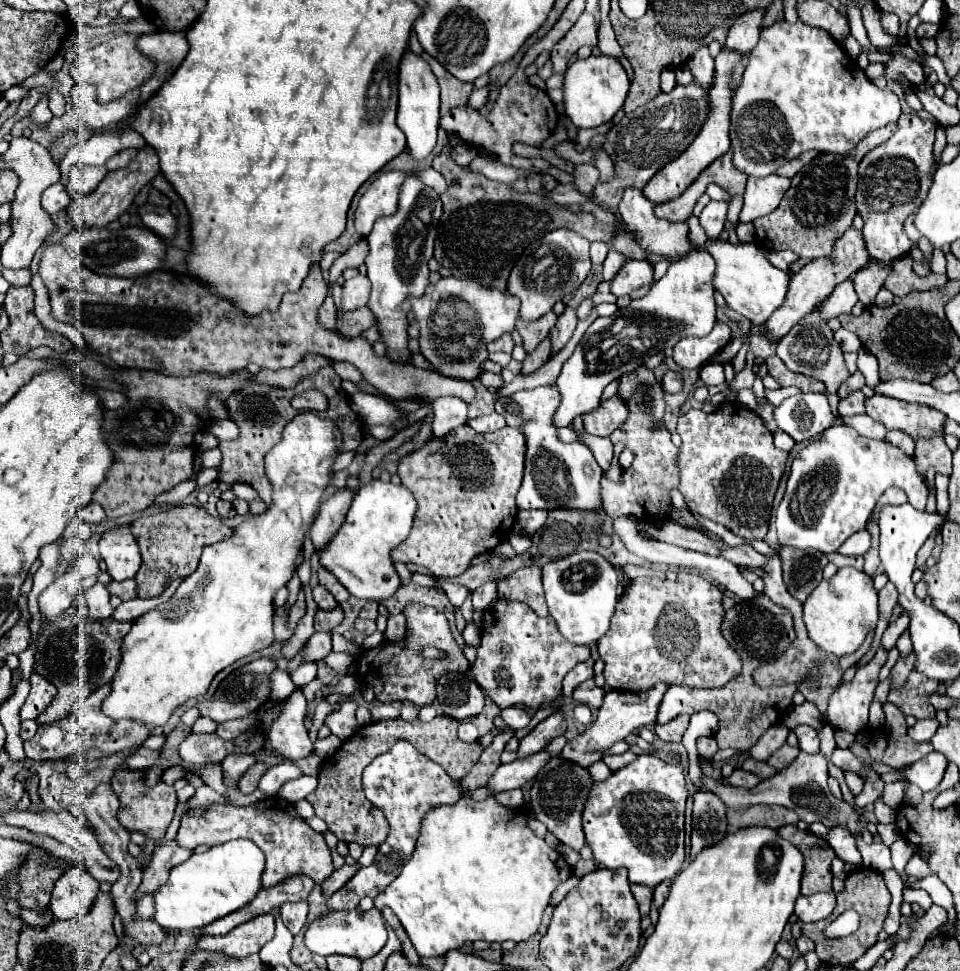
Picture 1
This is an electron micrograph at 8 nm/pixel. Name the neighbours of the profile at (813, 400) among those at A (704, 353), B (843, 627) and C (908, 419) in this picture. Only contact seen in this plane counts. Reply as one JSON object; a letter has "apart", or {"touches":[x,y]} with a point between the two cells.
{"A":"apart","B":"apart","C":"apart"}

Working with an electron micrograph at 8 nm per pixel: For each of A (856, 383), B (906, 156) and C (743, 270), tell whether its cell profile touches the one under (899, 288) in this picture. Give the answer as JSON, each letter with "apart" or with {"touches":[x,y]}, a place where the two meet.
{"A":"apart","B":{"touches":[900,257]},"C":"apart"}

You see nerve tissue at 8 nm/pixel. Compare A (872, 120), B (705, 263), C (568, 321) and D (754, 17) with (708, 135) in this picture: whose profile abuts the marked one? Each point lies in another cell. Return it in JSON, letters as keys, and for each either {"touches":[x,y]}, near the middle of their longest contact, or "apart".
{"A":{"touches":[730,119]},"B":"apart","C":"apart","D":{"touches":[736,49]}}

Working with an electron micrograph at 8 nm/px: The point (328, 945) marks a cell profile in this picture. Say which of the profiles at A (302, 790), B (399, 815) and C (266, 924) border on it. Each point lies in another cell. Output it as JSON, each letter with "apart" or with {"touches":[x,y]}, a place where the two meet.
{"A":"apart","B":{"touches":[342,909]},"C":"apart"}

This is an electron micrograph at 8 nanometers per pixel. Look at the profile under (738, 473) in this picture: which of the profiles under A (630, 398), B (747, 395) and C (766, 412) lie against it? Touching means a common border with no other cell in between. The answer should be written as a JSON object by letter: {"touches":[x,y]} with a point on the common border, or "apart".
{"A":{"touches":[677,467]},"B":{"touches":[744,405]},"C":{"touches":[762,422]}}

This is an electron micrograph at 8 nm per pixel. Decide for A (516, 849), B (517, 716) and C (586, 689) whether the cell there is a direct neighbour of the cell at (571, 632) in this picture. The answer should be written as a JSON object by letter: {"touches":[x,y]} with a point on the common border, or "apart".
{"A":"apart","B":"apart","C":"apart"}

